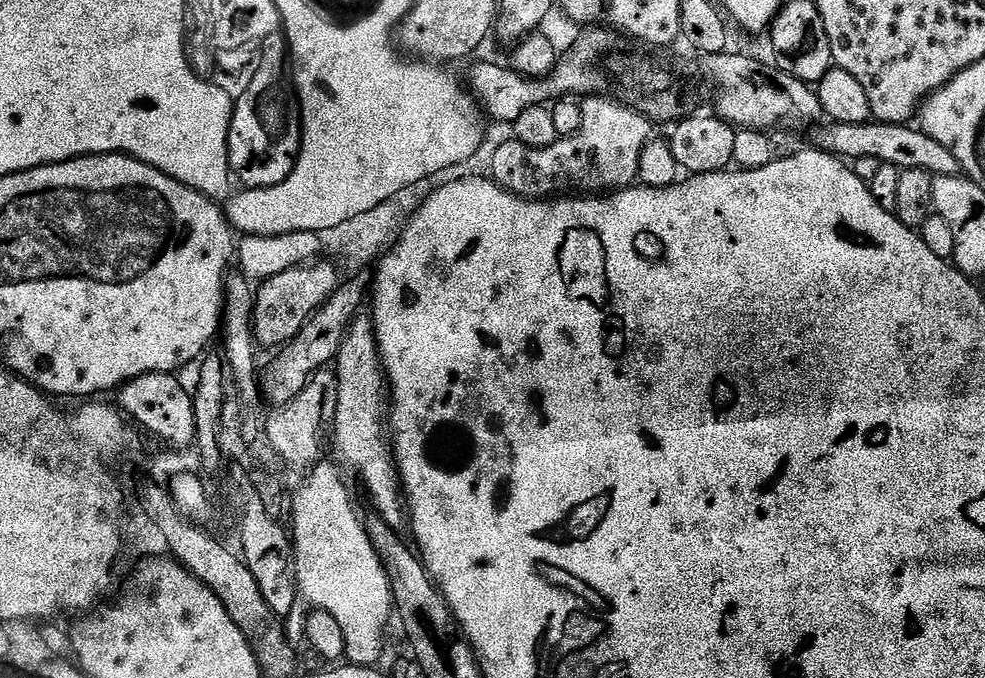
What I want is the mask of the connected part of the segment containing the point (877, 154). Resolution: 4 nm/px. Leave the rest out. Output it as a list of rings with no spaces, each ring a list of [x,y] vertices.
[[[873,118],[867,124],[825,123],[825,128],[817,127],[815,147],[822,152],[831,152],[833,156],[855,162],[858,158],[878,158],[880,164],[898,166],[901,170],[926,170],[933,176],[959,176],[962,169],[958,158],[938,142],[930,138],[918,126],[907,124],[881,124]]]

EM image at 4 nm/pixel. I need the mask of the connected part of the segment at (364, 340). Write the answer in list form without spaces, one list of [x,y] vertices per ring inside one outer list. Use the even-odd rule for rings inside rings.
[[[361,314],[353,320],[348,328],[346,338],[336,355],[336,444],[340,447],[340,456],[348,464],[360,468],[362,475],[368,479],[368,492],[376,496],[375,511],[389,522],[396,522],[400,512],[402,516],[402,485],[394,463],[394,457],[386,439],[386,409],[390,404],[390,396],[386,391],[386,377],[384,366],[380,363],[380,348],[376,344],[376,325],[373,317]]]

